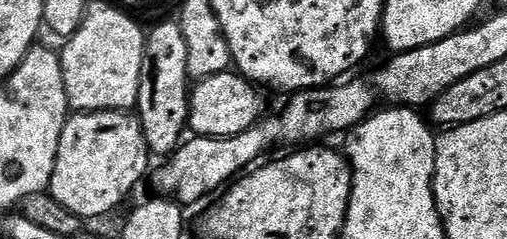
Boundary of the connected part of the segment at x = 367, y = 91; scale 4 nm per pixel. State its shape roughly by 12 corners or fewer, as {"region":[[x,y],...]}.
{"region":[[367,80],[308,88],[236,136],[195,136],[155,172],[183,206],[278,144],[350,133],[377,108]]}

